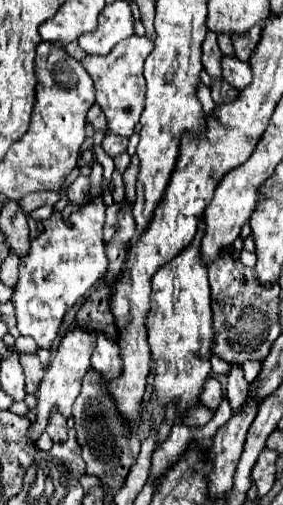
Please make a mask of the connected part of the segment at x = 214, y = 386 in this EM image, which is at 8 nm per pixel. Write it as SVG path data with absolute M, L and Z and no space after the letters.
M209 377L209 379L205 381L205 387L203 387L201 395L199 395L199 405L207 407L207 409L211 409L211 411L217 411L221 399L223 399L221 383L219 383L215 377Z

